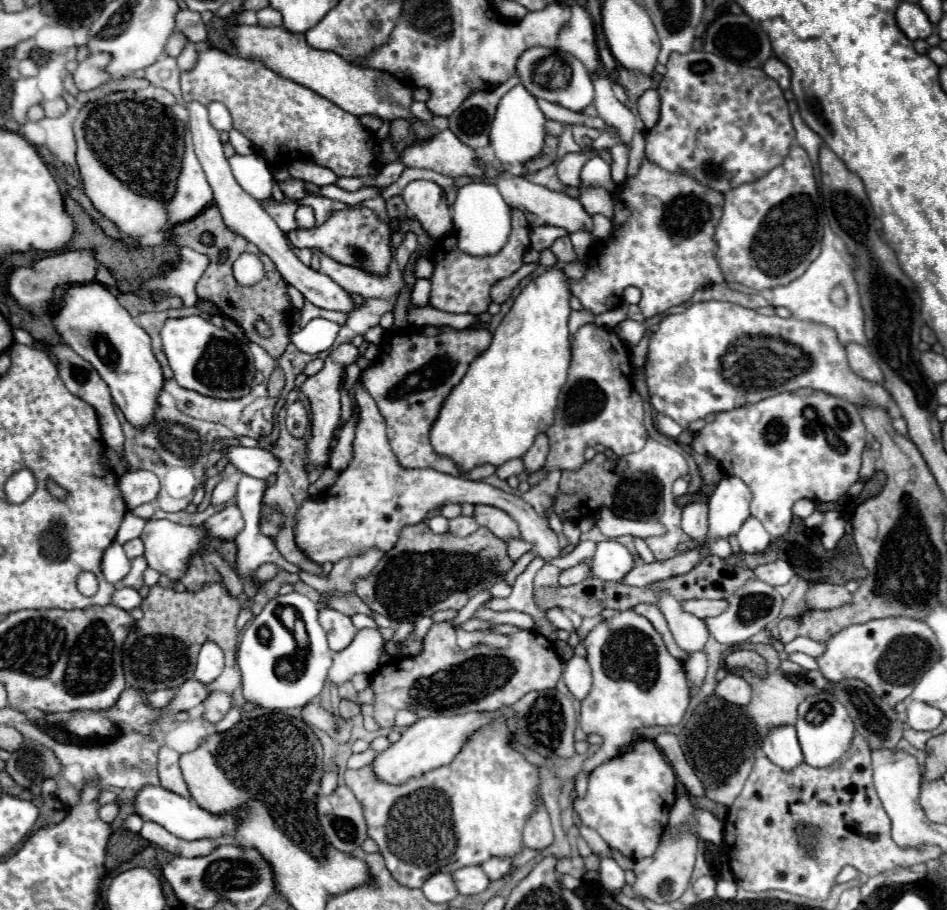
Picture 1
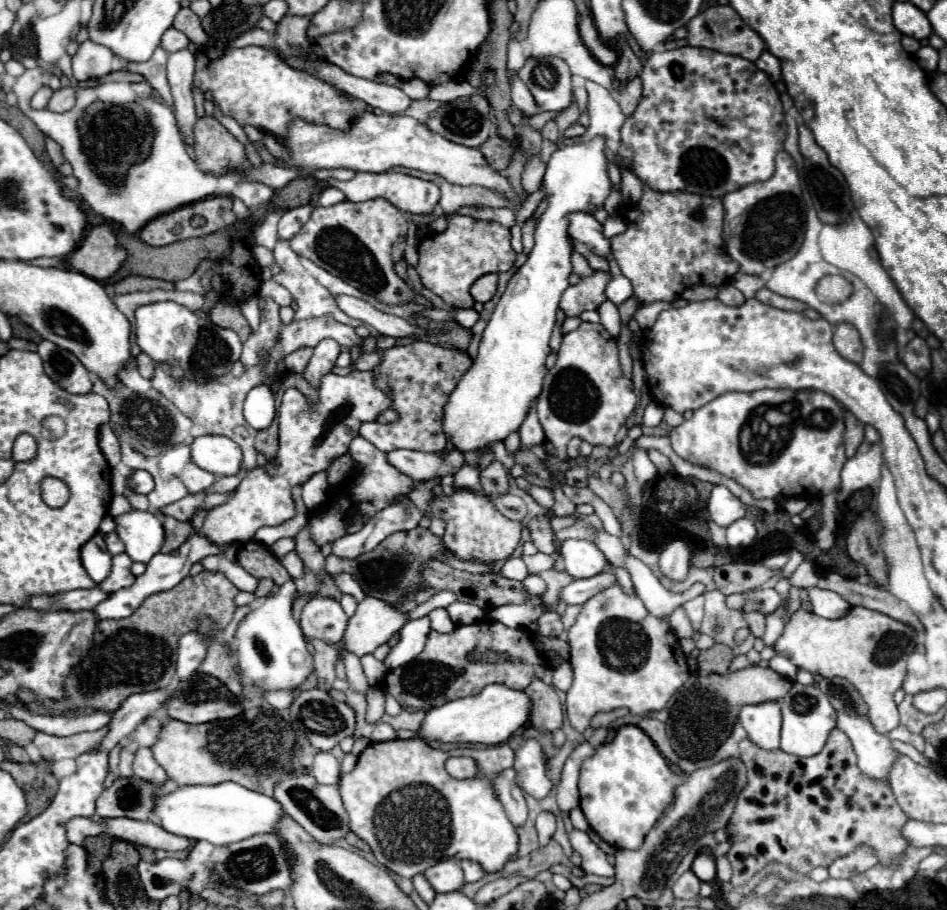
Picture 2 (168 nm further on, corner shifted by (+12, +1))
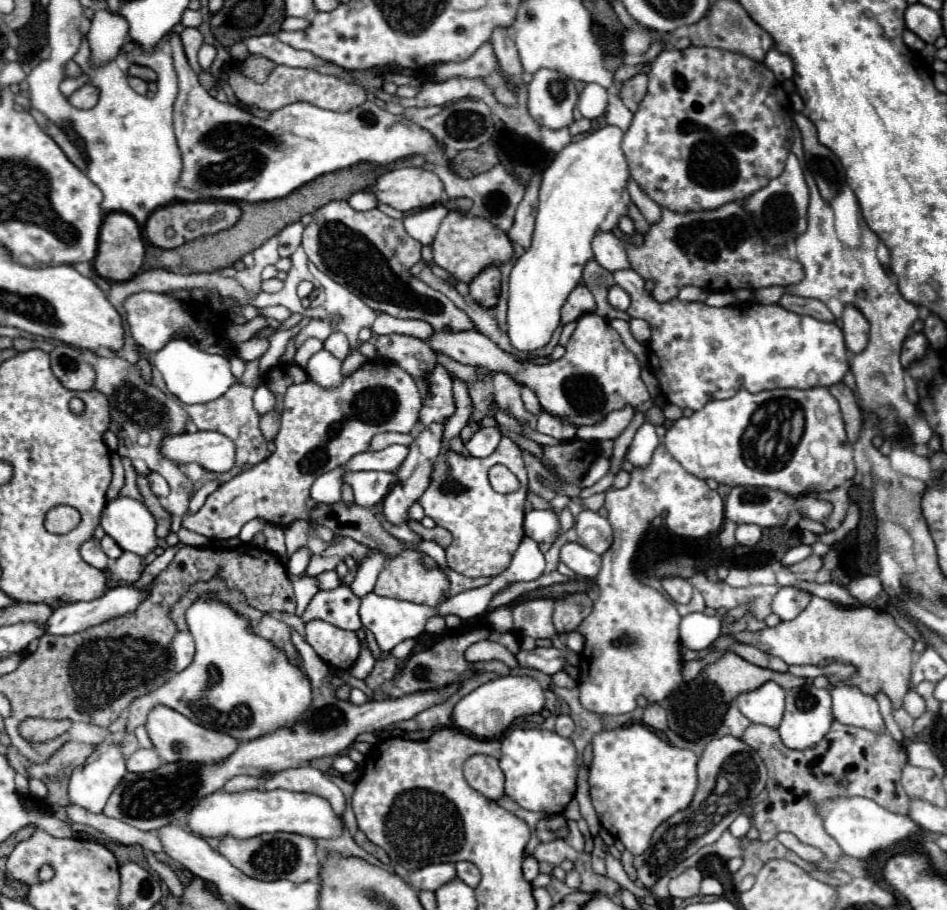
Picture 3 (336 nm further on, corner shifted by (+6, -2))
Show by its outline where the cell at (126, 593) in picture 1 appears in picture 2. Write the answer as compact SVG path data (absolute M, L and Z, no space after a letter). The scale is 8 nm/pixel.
M96 588L90 590L72 590L54 598L48 596L34 596L30 598L28 606L36 608L36 610L94 610L96 604L100 604L100 600L106 600L110 594Z

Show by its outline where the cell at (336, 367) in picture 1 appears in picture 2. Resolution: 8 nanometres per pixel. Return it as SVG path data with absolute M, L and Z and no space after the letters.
M322 340L316 348L314 354L304 370L304 378L308 380L308 384L318 390L320 388L320 380L322 376L326 376L334 366L336 366L336 358L340 354L340 344L334 340Z

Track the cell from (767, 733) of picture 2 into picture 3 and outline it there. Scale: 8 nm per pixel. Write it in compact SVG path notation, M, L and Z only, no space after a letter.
M766 681L762 687L738 695L736 703L740 713L752 723L776 729L784 713L784 689L774 681Z

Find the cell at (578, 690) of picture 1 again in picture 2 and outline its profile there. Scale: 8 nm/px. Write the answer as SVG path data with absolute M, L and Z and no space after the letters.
M562 662L556 670L554 670L554 688L562 690L562 692L568 692L568 688L572 686L572 680L574 680L574 672L572 672L572 666L568 662Z

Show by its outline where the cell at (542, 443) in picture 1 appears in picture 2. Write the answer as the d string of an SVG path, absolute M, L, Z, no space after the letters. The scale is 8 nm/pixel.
M532 410L524 420L524 424L520 426L520 448L530 450L532 446L538 444L544 444L544 430L536 418L536 412Z

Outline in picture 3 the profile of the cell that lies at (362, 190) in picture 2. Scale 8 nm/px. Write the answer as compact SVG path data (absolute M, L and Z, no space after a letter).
M398 167L380 175L374 193L380 203L404 213L436 205L444 199L444 187L438 175L422 167Z

